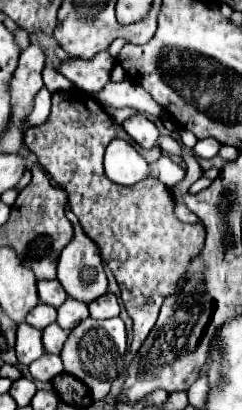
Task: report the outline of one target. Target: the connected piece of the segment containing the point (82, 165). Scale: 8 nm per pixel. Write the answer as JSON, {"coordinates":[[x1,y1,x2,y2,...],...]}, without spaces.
{"coordinates":[[69,89,53,93,51,113,45,123,37,127,25,129,25,145,39,157,39,165,69,193,69,209,77,215,85,233,99,245,101,257,107,267,113,271,119,287,121,287,121,301,133,319,133,341,131,351,137,353,149,331,153,329,159,307,165,297,173,295,179,283,187,275,187,265,191,257,199,255,205,243,205,227,203,223,183,223,175,217,175,201,171,191,157,179,139,181,135,187,123,187,107,179,103,171,103,153,111,139,124,139,131,143,135,149,145,157,148,163,153,163,163,155,160,149,147,150,133,142,131,137,123,131,121,125,113,123,111,117,105,113,103,105,81,89]]}

